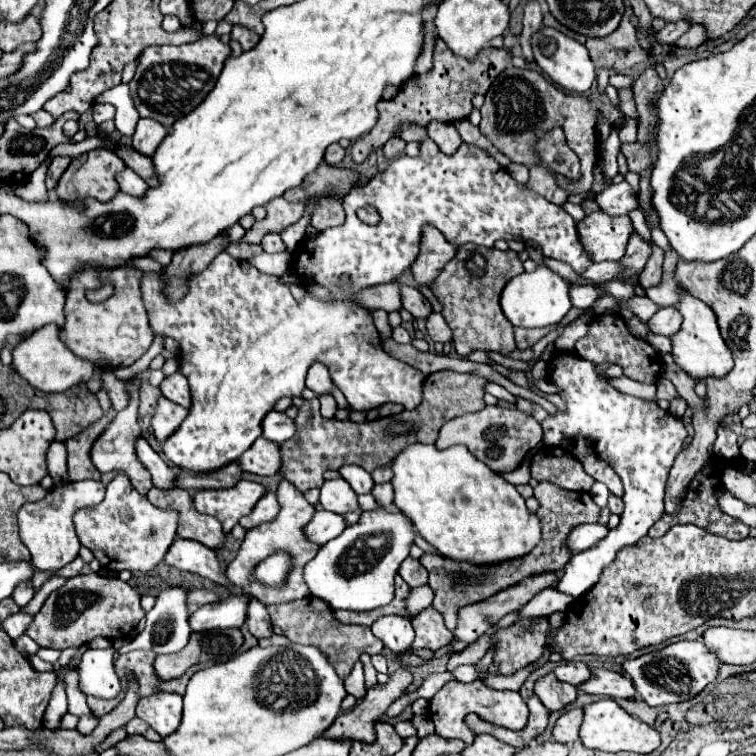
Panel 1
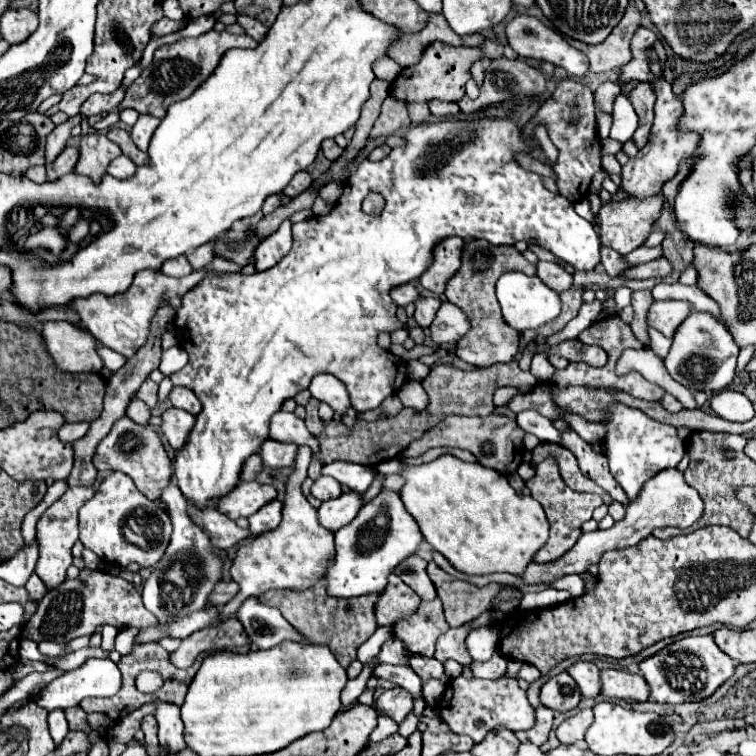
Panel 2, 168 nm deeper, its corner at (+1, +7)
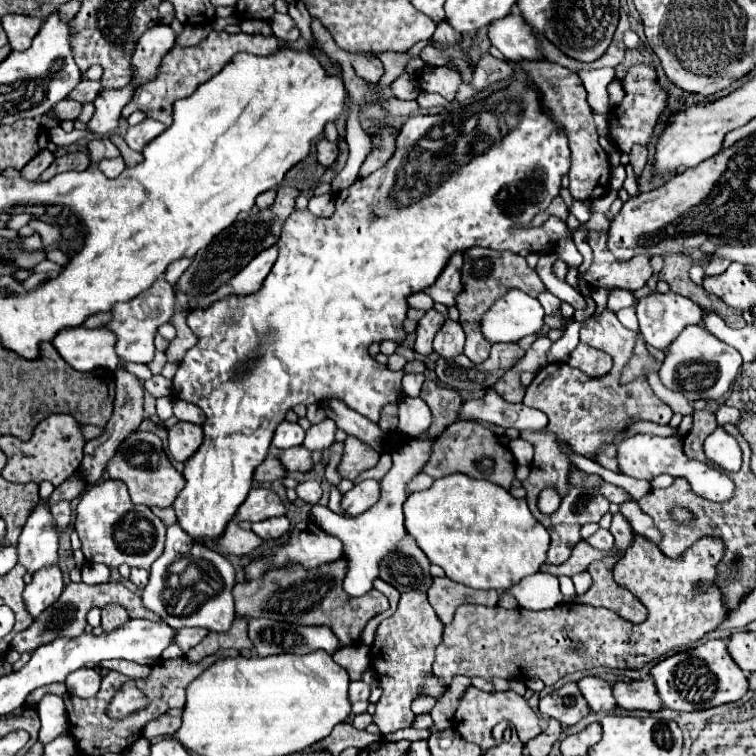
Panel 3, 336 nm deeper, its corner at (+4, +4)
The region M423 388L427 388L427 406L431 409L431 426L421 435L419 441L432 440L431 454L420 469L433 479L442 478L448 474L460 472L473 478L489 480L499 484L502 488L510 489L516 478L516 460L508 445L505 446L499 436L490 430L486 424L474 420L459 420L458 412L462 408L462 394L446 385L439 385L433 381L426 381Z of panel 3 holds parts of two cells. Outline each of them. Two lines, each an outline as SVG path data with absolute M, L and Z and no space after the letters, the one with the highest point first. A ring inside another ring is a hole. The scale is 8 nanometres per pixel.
M427 380L423 388L427 388L427 406L431 409L432 423L418 435L419 441L432 440L441 435L447 426L459 421L458 412L465 401L460 392L446 385Z
M459 420L443 430L442 434L432 439L431 454L420 469L433 479L460 472L473 478L489 480L502 488L510 489L516 478L516 460L508 445L505 446L499 436L486 424L474 420Z

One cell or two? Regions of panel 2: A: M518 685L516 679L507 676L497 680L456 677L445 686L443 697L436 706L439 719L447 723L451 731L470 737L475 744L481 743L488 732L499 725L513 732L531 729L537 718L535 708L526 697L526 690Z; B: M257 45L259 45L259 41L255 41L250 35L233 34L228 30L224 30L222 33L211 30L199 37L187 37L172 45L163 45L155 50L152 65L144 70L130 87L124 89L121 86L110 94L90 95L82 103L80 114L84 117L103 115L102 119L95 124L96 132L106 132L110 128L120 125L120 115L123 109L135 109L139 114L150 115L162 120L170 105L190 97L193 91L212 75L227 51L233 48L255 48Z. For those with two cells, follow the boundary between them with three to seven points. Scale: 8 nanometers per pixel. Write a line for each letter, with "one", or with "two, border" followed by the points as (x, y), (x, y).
A: one
B: two, border (126, 89), (123, 98), (117, 106), (103, 115)

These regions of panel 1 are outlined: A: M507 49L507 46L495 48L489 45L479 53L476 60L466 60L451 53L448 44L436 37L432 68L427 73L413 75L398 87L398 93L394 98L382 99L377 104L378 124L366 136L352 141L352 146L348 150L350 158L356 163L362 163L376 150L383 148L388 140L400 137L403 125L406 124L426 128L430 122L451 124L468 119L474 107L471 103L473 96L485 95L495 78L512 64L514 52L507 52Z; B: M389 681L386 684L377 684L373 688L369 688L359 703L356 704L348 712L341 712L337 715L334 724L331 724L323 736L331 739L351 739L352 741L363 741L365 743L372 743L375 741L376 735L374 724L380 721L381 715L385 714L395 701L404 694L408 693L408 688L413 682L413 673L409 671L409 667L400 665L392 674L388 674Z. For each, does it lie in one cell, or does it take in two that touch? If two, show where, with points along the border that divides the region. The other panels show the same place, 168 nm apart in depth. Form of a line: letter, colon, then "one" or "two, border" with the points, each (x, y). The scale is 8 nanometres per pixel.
A: one
B: one

